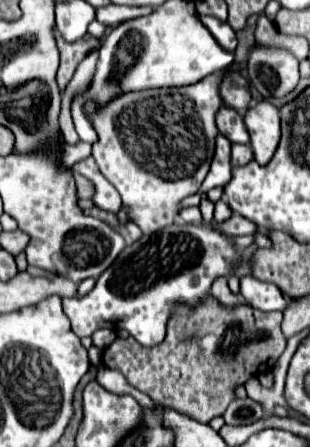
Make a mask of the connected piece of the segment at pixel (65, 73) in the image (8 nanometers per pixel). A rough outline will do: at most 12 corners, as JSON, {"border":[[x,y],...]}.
{"border":[[53,29],[61,65],[57,85],[61,93],[71,81],[77,65],[95,49],[99,39],[69,43]]}

